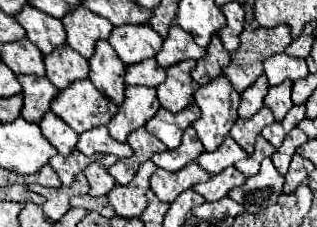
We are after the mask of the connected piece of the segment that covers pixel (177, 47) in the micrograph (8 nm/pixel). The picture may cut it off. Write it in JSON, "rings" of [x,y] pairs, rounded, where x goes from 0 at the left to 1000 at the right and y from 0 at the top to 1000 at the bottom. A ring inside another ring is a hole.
{"rings":[[[546,110],[533,128],[533,154],[514,172],[514,207],[489,242],[489,260],[514,295],[539,295],[539,286],[584,269],[584,260],[634,260],[640,242],[647,242],[647,216],[628,207],[590,137]]]}

